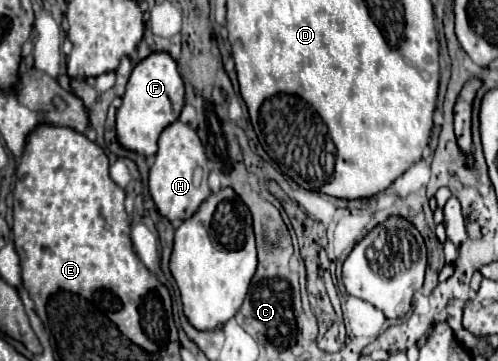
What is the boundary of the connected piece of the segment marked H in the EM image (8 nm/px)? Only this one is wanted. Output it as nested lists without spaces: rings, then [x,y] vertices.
[[[176,121],[166,127],[158,139],[158,153],[154,157],[154,165],[150,167],[150,197],[156,203],[156,209],[168,221],[186,221],[198,207],[210,197],[208,189],[208,167],[204,147],[194,129],[186,123]]]

